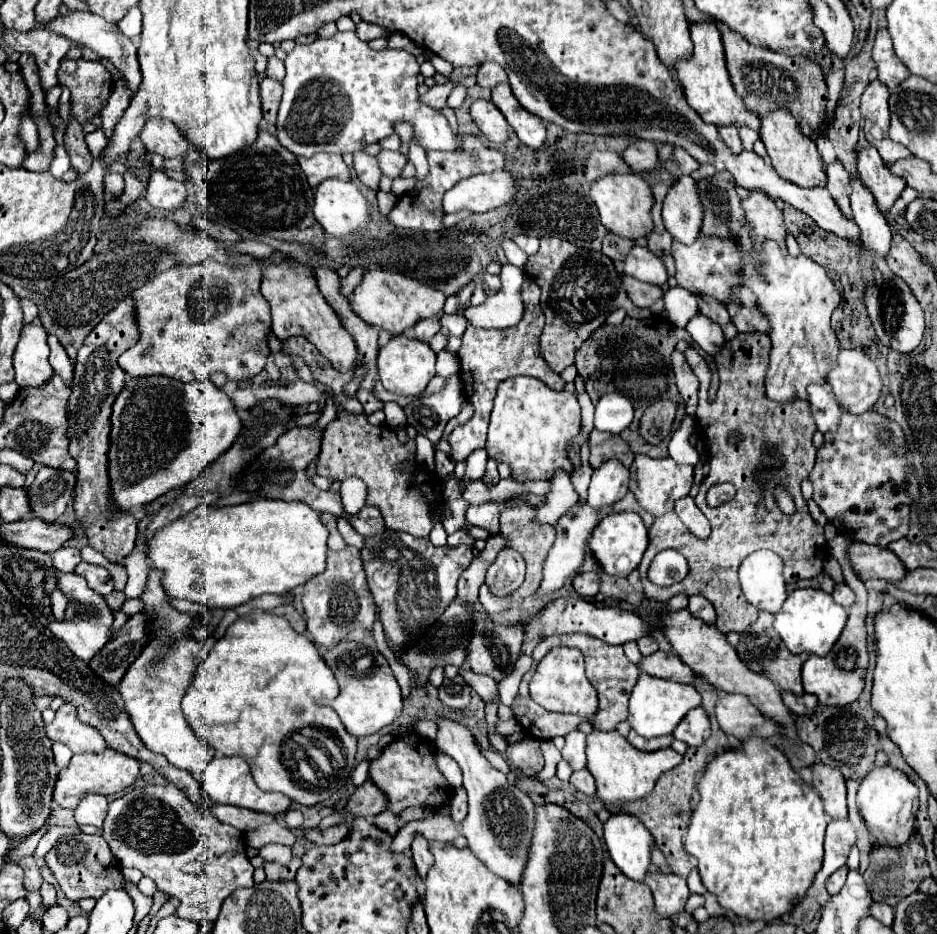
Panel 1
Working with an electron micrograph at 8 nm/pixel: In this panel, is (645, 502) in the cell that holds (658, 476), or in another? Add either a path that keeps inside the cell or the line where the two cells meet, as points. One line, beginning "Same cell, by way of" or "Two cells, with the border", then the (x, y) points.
Same cell, by way of (651, 490)

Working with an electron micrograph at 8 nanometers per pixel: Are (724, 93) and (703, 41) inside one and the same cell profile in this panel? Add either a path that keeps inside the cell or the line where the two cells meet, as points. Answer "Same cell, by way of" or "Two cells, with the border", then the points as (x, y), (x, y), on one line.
Same cell, by way of (725, 85), (705, 57)

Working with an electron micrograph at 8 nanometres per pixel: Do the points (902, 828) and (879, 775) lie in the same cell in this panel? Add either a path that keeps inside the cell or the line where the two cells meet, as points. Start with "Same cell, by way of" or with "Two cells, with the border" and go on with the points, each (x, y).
Same cell, by way of (886, 826)

